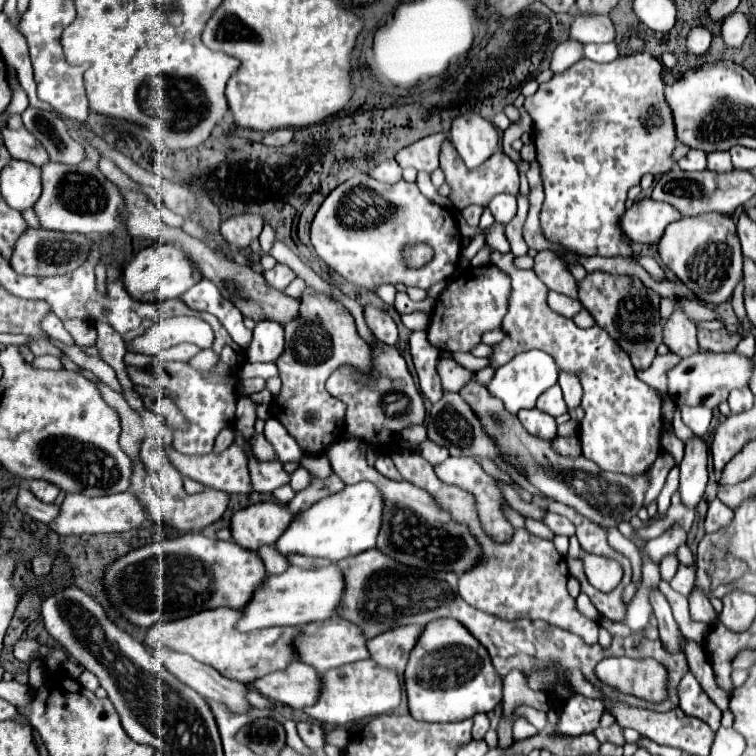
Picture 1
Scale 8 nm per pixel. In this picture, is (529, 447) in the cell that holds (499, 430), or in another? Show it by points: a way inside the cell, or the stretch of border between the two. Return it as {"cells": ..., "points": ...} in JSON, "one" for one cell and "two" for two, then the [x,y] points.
{"cells":"one","points":[[516,430]]}

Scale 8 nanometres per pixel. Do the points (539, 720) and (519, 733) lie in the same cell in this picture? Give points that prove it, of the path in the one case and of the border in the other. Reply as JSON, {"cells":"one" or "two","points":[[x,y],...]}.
{"cells":"two","points":[[513,722],[518,718],[525,717],[532,726],[537,728],[538,733]]}

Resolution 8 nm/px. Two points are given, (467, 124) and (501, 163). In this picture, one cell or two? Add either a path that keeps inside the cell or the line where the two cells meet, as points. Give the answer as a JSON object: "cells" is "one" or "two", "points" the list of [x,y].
{"cells":"two","points":[[448,139],[453,143],[458,155],[470,169],[478,168],[481,164],[484,164],[485,160],[488,160],[501,148]]}

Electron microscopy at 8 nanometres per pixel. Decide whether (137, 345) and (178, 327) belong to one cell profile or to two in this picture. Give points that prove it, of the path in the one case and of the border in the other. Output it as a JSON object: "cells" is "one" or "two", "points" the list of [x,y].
{"cells":"one","points":[[157,334]]}

